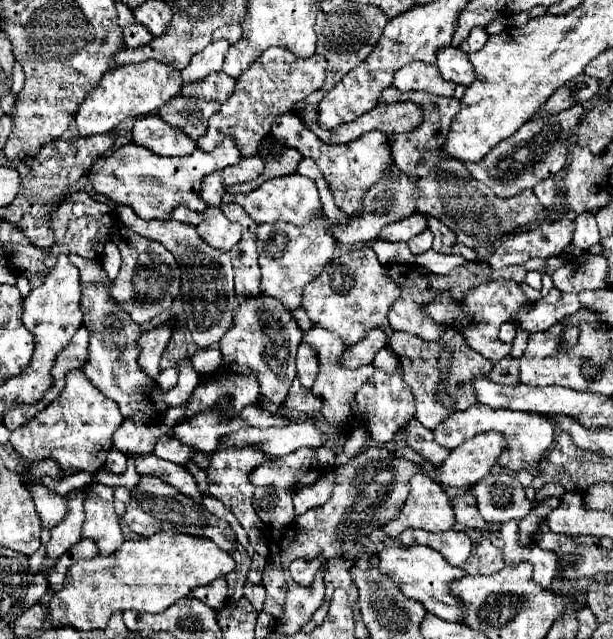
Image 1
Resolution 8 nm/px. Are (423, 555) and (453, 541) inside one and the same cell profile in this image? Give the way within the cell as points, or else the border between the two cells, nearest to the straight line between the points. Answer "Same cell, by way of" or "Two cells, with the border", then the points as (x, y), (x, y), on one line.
Two cells, with the border (404, 546), (430, 546), (433, 550), (439, 552), (450, 565), (462, 567)

